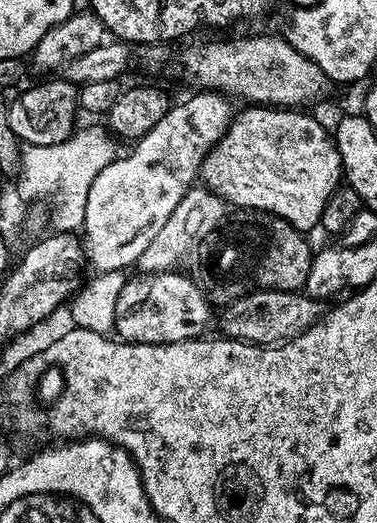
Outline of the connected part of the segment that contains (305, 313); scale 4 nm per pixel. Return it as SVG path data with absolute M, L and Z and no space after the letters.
M263 291L244 293L217 312L216 327L228 339L239 339L241 343L259 345L277 345L294 339L304 333L313 323L318 322L324 314L324 303L321 299L311 299L302 291Z

